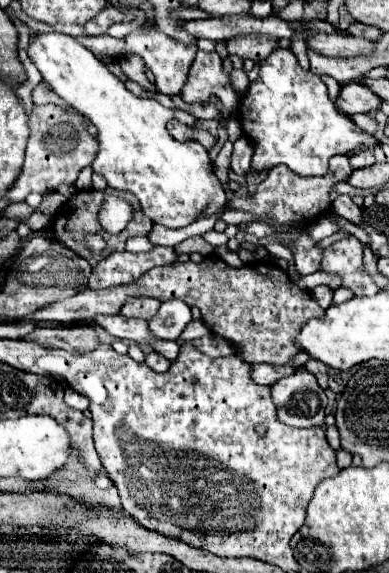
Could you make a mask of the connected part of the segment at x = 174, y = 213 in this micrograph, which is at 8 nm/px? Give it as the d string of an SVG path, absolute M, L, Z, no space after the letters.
M51 32L37 34L29 44L29 56L51 84L53 92L87 116L97 128L99 152L93 170L103 174L107 184L135 194L143 212L161 226L183 228L199 218L213 216L227 204L225 190L213 172L207 150L201 144L179 144L165 128L165 122L182 118L182 123L197 119L186 111L167 110L153 98L131 94L125 84L93 56L91 50L73 40L73 36Z

